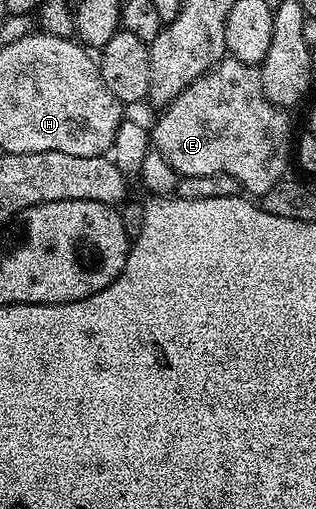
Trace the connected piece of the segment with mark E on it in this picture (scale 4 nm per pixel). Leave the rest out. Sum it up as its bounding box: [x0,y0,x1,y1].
[152,58,292,198]

